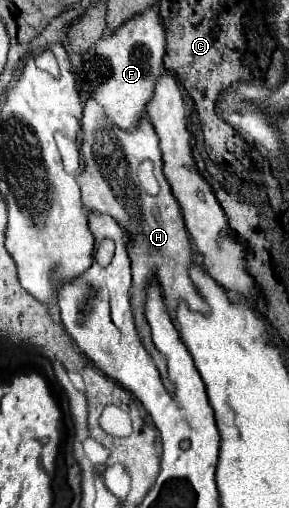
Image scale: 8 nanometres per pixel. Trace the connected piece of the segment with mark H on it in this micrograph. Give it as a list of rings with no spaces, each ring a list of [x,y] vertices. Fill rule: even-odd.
[[[91,96],[83,108],[81,156],[85,160],[85,170],[77,178],[79,178],[79,186],[81,186],[83,206],[93,212],[99,212],[99,214],[113,216],[131,234],[129,258],[131,258],[131,270],[133,270],[133,286],[131,286],[133,320],[135,320],[135,326],[137,326],[137,332],[141,336],[145,350],[151,354],[153,362],[157,364],[157,368],[171,392],[173,388],[167,382],[165,360],[153,348],[153,342],[149,336],[149,324],[145,324],[145,318],[143,318],[145,284],[149,282],[151,274],[155,272],[157,280],[161,284],[165,302],[169,304],[169,312],[175,312],[179,300],[185,300],[189,304],[189,308],[195,312],[207,312],[209,306],[201,300],[201,296],[197,294],[197,290],[187,274],[187,270],[193,262],[193,252],[191,252],[189,236],[187,236],[187,230],[183,224],[181,208],[171,192],[167,178],[163,176],[159,138],[147,116],[141,116],[141,120],[135,124],[133,130],[123,130],[117,124],[109,122],[107,116],[103,114],[103,108],[99,106],[99,102]],[[142,163],[153,170],[159,187],[161,184],[157,194],[148,193],[139,184],[137,172]]]

